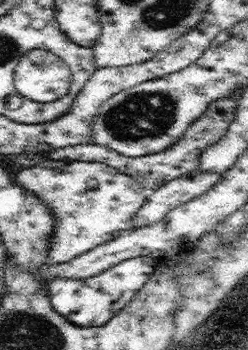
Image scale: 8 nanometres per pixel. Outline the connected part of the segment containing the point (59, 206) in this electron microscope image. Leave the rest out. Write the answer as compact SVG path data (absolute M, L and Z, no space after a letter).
M46 157L44 161L34 163L34 167L16 171L16 183L38 195L52 211L54 229L50 235L50 249L44 267L76 259L78 255L130 231L134 225L134 215L140 211L148 195L148 191L136 183L136 179L116 171L110 165L86 161L52 161Z

